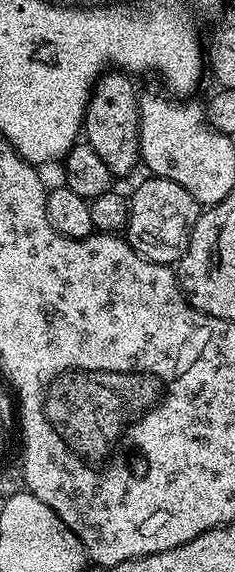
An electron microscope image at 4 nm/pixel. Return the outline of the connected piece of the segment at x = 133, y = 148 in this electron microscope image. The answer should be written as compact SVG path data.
M110 71L99 77L90 92L90 101L86 104L84 137L104 159L108 171L116 179L126 177L134 168L139 168L138 128L142 122L140 112L140 92L134 86L135 78L125 71Z

